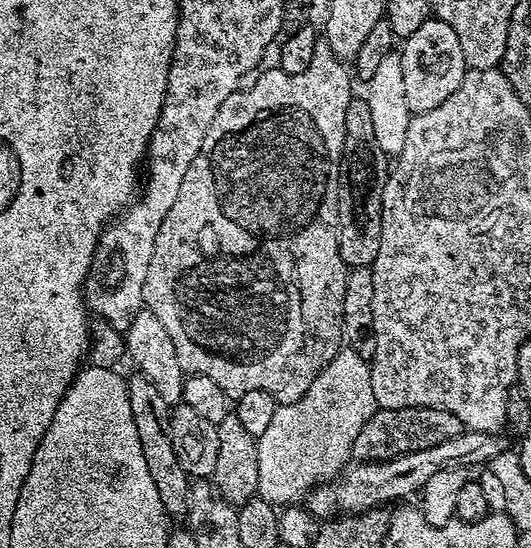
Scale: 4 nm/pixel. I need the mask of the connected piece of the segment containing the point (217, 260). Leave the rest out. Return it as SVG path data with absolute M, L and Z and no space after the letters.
M320 37L313 49L313 61L309 61L309 69L305 69L305 73L293 73L290 75L276 69L256 74L254 79L255 84L252 87L244 86L229 97L225 97L221 109L217 109L217 117L213 117L213 125L209 125L209 133L205 133L205 141L201 141L201 149L197 153L197 157L193 157L193 165L189 165L189 169L185 169L185 177L181 177L181 189L177 192L177 201L173 201L173 206L169 208L169 213L165 213L165 217L161 221L161 227L157 229L157 239L153 241L153 257L149 257L149 271L145 273L143 307L153 312L161 321L161 325L165 325L165 329L173 341L173 349L177 349L177 361L181 361L181 369L187 375L210 377L217 385L221 385L221 389L228 397L238 397L249 393L253 389L261 389L265 393L269 393L269 397L273 397L276 404L282 405L284 403L296 403L298 399L305 397L309 385L313 385L313 381L318 377L320 371L341 350L341 344L344 342L343 310L345 309L345 281L347 280L349 268L343 262L341 249L339 248L339 162L345 145L345 109L349 109L349 101L353 97L353 91L351 91L353 75L349 70L348 64L336 57L333 49L329 49L326 38Z

